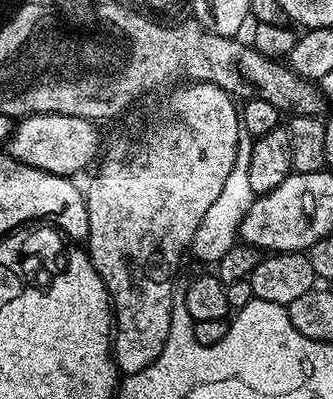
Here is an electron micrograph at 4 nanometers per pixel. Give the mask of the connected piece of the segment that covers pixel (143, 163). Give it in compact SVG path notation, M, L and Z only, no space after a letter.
M193 82L184 84L181 90L172 90L141 122L136 122L133 126L128 126L110 146L105 145L102 150L102 157L99 159L98 167L100 171L96 174L96 180L86 186L86 201L88 212L88 237L86 239L86 249L88 257L92 259L94 268L98 276L108 289L108 297L112 300L114 311L114 357L116 359L116 369L121 375L137 374L142 372L162 352L166 344L166 338L170 336L170 324L172 323L172 277L180 270L180 261L189 253L195 232L198 231L199 224L206 212L210 209L210 204L221 195L222 188L225 187L229 178L230 168L234 167L234 158L238 151L238 140L242 137L242 127L240 125L240 112L237 99L227 94L222 88L218 88L209 82Z

